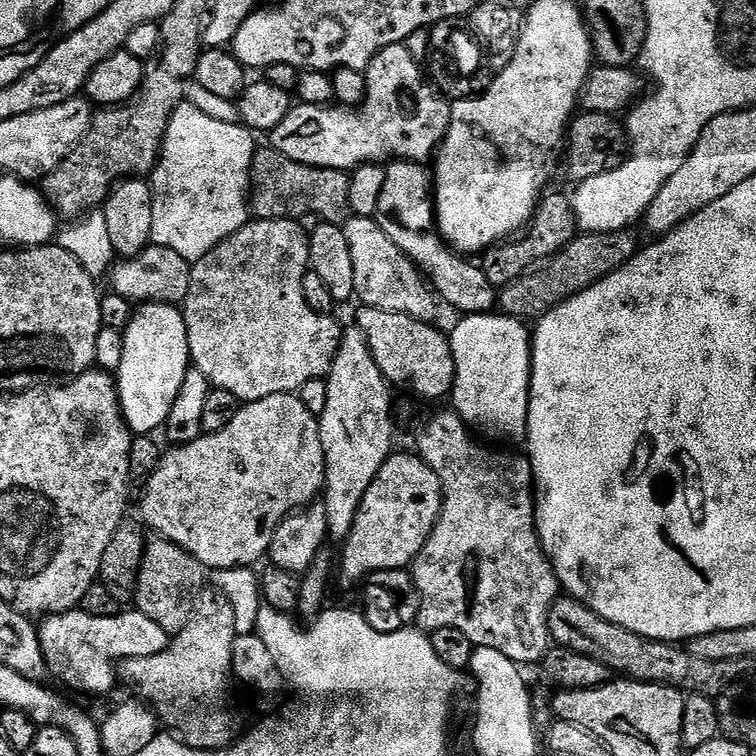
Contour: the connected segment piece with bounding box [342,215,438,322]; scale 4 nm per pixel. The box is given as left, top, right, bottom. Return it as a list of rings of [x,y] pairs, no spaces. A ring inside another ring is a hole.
[[[353,215],[342,225],[346,243],[350,245],[350,259],[354,261],[355,299],[366,308],[406,314],[415,320],[435,321],[437,297],[426,283],[419,268],[410,257],[402,254],[394,242],[370,216]]]

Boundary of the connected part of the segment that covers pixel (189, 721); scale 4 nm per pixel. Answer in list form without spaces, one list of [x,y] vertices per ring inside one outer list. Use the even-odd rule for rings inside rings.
[[[205,587],[196,598],[190,622],[171,637],[166,650],[153,656],[119,661],[119,683],[133,688],[137,692],[133,693],[161,721],[167,724],[168,720],[173,728],[169,729],[191,748],[201,748],[210,754],[231,748],[246,728],[232,693],[232,655],[236,637],[234,609],[226,595],[216,587]]]

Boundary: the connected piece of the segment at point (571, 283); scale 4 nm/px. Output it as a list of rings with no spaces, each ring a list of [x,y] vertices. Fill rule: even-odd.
[[[635,231],[584,232],[571,240],[556,256],[543,261],[531,272],[522,274],[505,288],[499,289],[498,308],[503,315],[514,316],[525,322],[535,322],[563,300],[576,296],[594,286],[602,278],[614,274],[624,264],[629,264],[640,251],[641,241],[636,241]]]

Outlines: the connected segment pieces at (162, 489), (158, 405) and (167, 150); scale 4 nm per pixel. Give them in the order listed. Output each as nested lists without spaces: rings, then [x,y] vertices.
[[[291,392],[274,394],[270,398],[262,398],[261,400],[245,403],[238,410],[238,414],[234,414],[234,422],[230,422],[230,426],[226,426],[226,430],[209,432],[189,444],[169,447],[161,455],[160,464],[154,469],[152,475],[148,477],[143,488],[144,501],[140,504],[141,514],[139,513],[139,515],[142,517],[143,523],[151,531],[152,528],[156,531],[153,533],[157,537],[182,546],[182,550],[186,550],[191,556],[198,558],[198,562],[203,564],[205,569],[208,570],[218,568],[252,568],[256,566],[260,559],[263,561],[267,557],[268,547],[274,538],[274,530],[278,530],[278,526],[282,521],[286,517],[291,516],[293,512],[307,508],[309,504],[313,503],[325,491],[324,458],[322,441],[319,438],[319,419],[314,414],[310,414],[310,410],[306,410],[306,406],[302,406],[299,395]]]
[[[141,303],[133,311],[123,334],[122,366],[119,372],[115,373],[114,379],[116,388],[120,391],[120,409],[124,415],[124,421],[128,423],[128,429],[133,434],[159,433],[174,406],[174,398],[178,398],[178,390],[182,390],[182,382],[190,367],[184,313],[175,304]]]
[[[180,102],[173,112],[171,109],[162,132],[160,158],[150,173],[154,210],[151,243],[166,246],[166,250],[174,250],[182,254],[182,258],[195,262],[206,258],[206,254],[223,240],[242,230],[250,220],[252,160],[258,151],[255,139],[257,137],[251,128],[241,123],[218,122],[187,102]]]

